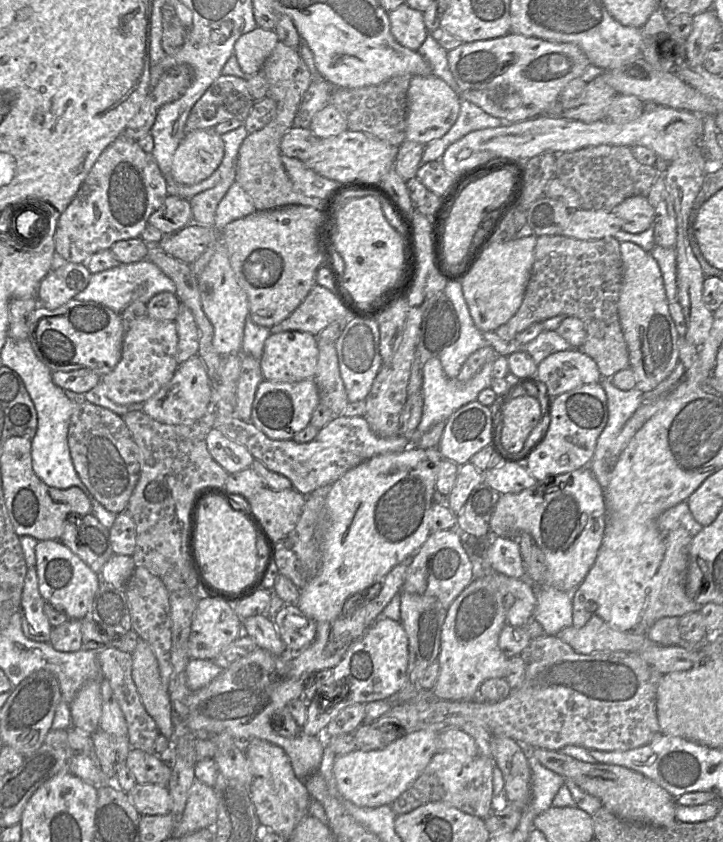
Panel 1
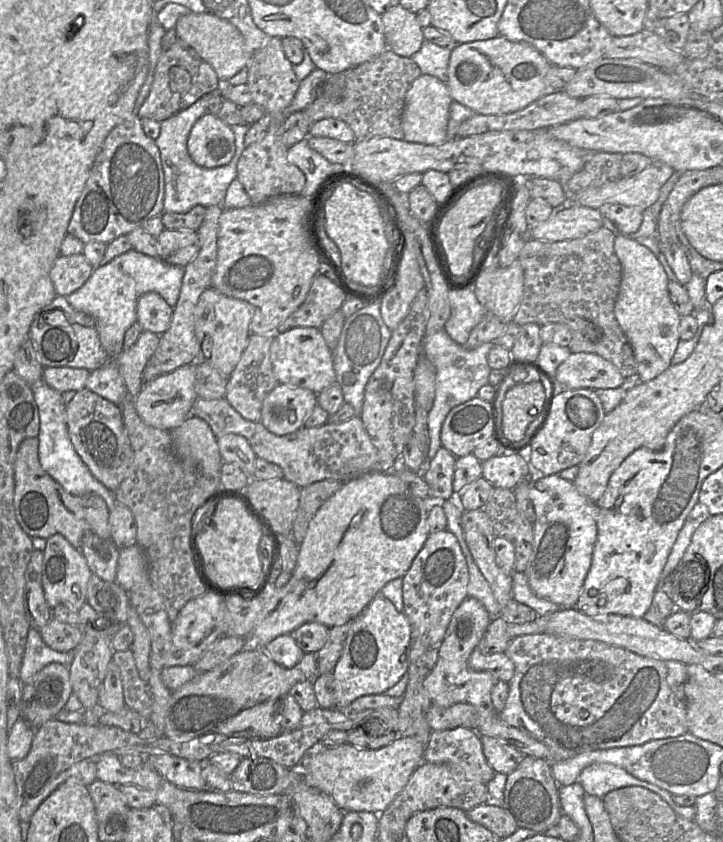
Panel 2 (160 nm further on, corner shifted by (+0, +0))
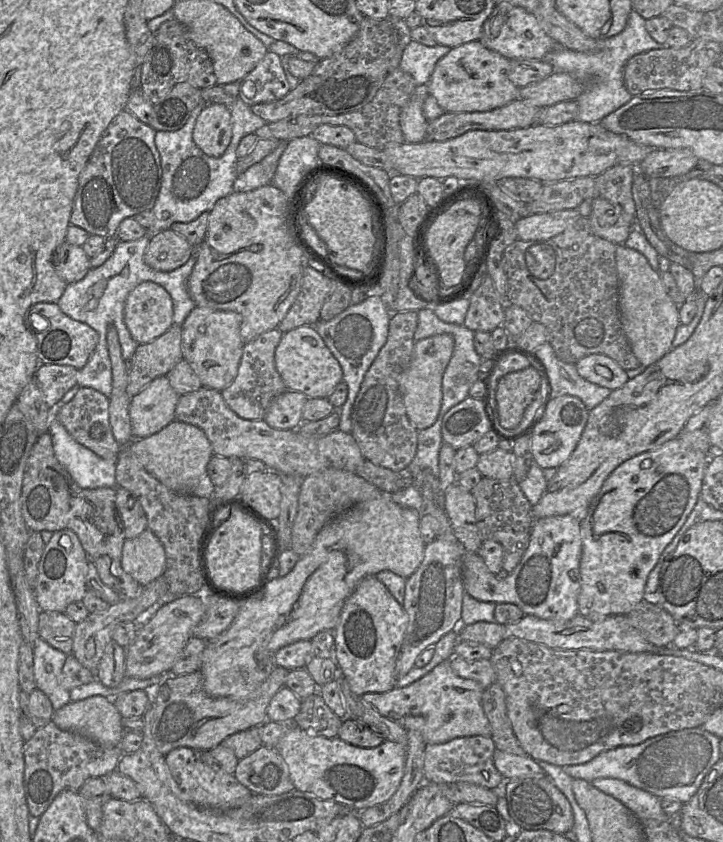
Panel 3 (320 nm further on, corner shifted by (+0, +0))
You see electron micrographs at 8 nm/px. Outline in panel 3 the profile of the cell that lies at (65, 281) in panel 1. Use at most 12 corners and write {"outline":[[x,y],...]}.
{"outline":[[63,242],[53,265],[67,283],[91,269],[83,248]]}

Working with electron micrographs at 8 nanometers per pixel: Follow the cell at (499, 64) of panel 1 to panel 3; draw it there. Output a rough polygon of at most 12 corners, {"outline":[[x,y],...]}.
{"outline":[[479,40],[438,61],[427,93],[445,112],[519,97],[510,60]]}

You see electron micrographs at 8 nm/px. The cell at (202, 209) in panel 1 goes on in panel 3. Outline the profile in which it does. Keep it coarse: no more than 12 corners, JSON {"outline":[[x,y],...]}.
{"outline":[[182,326],[137,346],[129,362],[132,398],[183,359]]}

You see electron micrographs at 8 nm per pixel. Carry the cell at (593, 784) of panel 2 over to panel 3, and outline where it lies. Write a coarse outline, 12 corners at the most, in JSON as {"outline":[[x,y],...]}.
{"outline":[[615,778],[591,782],[642,821],[672,822],[661,798]]}

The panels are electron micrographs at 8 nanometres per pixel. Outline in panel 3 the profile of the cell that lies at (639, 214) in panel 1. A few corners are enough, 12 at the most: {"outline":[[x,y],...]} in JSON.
{"outline":[[601,196],[589,221],[594,234],[623,244],[633,226]]}

